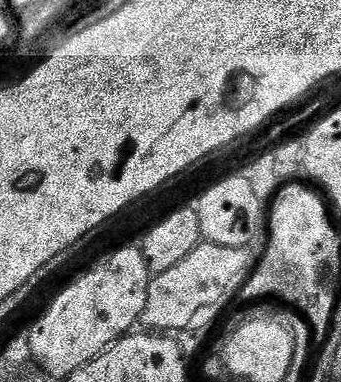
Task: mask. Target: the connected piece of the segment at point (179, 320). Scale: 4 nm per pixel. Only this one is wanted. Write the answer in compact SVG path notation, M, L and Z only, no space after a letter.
M199 243L180 265L172 265L172 269L151 278L141 322L147 323L154 333L177 333L193 328L199 322L197 319L216 318L230 302L238 299L240 289L254 272L256 255L252 252L250 247Z

